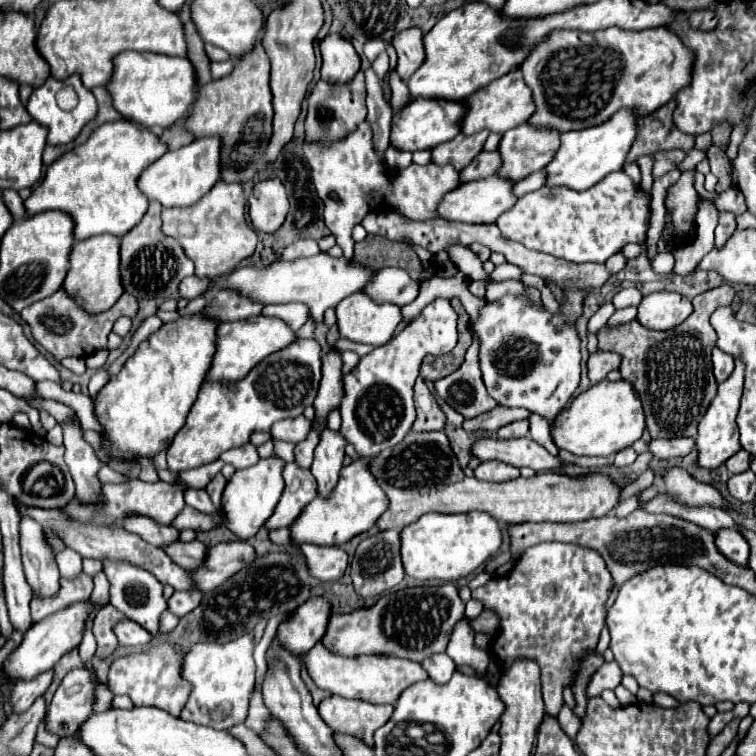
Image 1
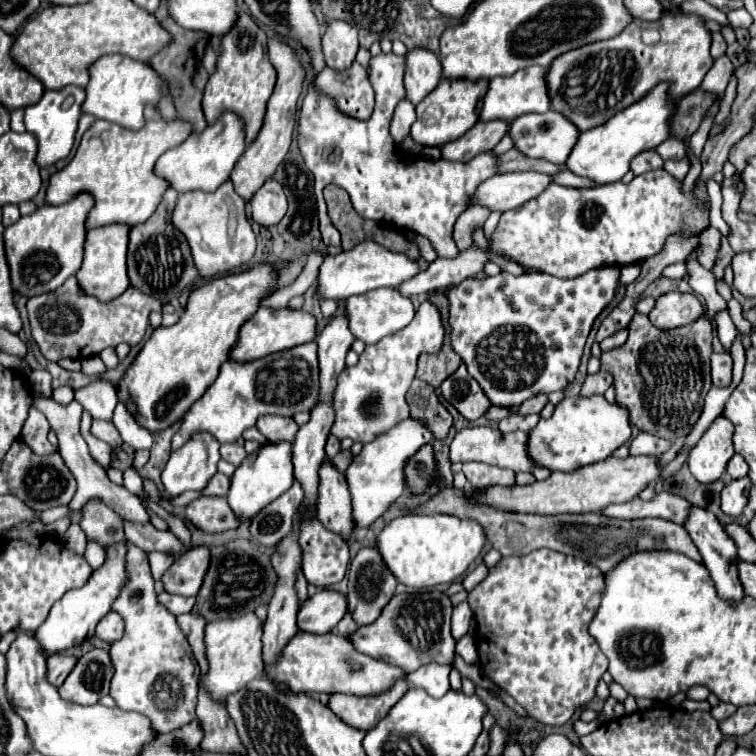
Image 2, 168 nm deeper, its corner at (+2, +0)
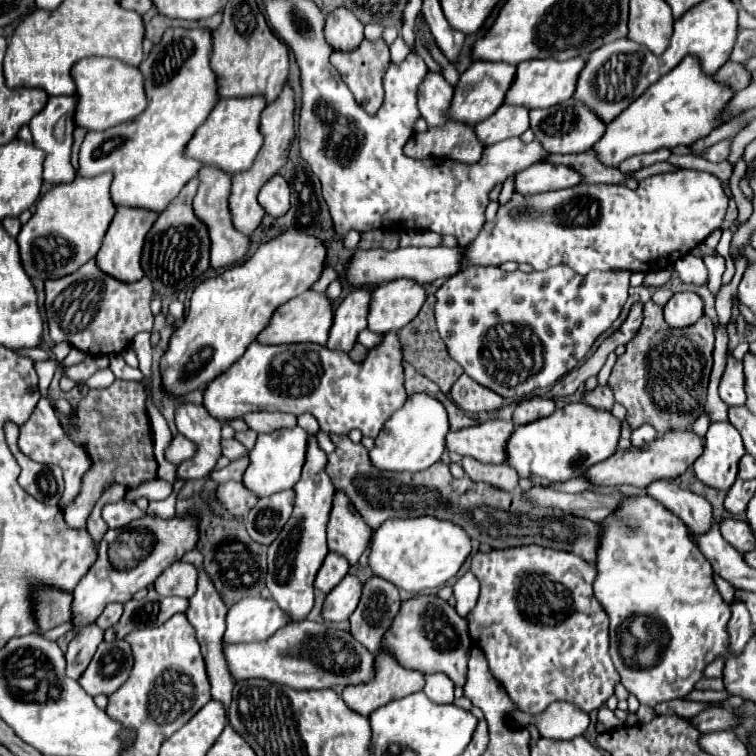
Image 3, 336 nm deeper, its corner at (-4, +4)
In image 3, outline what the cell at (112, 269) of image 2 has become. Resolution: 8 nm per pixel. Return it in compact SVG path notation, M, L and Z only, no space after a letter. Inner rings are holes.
M116 210L116 216L112 218L108 232L104 236L102 248L96 254L98 268L104 274L108 274L120 282L126 282L126 284L140 280L144 276L142 268L140 268L140 252L144 246L144 236L150 230L150 224L154 224L156 216L158 214L154 214L150 210Z

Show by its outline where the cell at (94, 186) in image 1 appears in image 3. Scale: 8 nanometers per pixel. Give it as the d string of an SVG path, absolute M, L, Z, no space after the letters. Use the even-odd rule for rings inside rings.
M168 28L162 42L154 46L140 68L144 74L148 108L130 122L102 132L90 130L86 134L80 148L78 176L112 172L114 180L110 196L114 206L140 206L152 212L162 212L182 186L198 174L202 164L184 158L182 150L218 100L216 76L208 64L210 50L210 30ZM160 96L170 96L170 100Z

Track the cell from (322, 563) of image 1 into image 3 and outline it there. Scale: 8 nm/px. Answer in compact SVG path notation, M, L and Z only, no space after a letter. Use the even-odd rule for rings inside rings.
M328 552L324 564L318 570L318 576L316 576L314 586L328 594L348 574L348 570L350 570L350 564L346 562L346 558L342 554Z

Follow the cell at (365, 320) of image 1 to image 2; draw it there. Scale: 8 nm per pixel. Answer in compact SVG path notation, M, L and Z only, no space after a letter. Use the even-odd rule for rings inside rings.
M380 288L380 290L370 290L368 294L360 294L360 296L352 296L346 300L346 314L350 320L350 330L352 334L366 342L366 344L374 344L384 336L390 336L398 330L402 330L404 326L408 326L414 318L414 304L410 298L402 296L396 288Z

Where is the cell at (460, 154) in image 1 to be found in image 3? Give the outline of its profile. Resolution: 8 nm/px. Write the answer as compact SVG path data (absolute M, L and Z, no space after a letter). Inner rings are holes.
M500 106L496 114L474 126L474 134L484 146L492 146L506 138L520 136L528 128L528 110L522 110L522 106Z

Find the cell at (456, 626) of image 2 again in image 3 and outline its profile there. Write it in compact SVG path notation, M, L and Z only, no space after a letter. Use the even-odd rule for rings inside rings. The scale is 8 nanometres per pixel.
M466 572L454 586L456 596L456 612L462 616L468 616L478 600L478 580L472 572Z

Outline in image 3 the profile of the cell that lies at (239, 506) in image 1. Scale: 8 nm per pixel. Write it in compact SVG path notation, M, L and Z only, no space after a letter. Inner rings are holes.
M286 428L280 430L284 434L260 434L256 446L250 452L250 464L244 472L242 484L252 490L258 498L266 498L272 496L280 490L286 488L294 488L294 484L300 480L300 470L306 458L306 440L308 434L302 428Z

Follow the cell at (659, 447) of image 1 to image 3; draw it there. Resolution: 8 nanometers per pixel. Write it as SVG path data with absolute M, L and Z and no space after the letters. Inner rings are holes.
M644 424L644 426L640 426L640 428L636 428L636 430L632 432L632 446L634 446L634 448L642 448L642 446L646 446L648 442L654 442L656 438L658 438L658 432L654 430L654 426Z

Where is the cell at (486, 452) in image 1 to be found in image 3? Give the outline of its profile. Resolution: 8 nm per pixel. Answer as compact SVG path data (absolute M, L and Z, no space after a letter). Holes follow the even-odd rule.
M486 420L458 432L448 432L446 448L460 456L472 456L484 464L502 464L508 458L506 444L514 428L514 422Z

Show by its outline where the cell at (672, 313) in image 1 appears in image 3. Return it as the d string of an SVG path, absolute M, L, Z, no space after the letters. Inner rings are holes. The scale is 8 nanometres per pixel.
M694 292L674 294L664 306L664 320L672 328L692 326L702 314L702 298Z

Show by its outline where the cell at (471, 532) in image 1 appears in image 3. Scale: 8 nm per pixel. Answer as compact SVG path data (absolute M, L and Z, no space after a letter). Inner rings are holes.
M434 516L390 518L372 536L370 568L374 574L394 582L408 592L444 586L454 578L472 550L470 536L458 524Z

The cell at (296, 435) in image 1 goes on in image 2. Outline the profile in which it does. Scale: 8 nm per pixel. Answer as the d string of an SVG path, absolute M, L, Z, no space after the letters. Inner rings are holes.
M260 416L256 428L268 438L268 442L294 442L298 424L292 418L280 416Z

